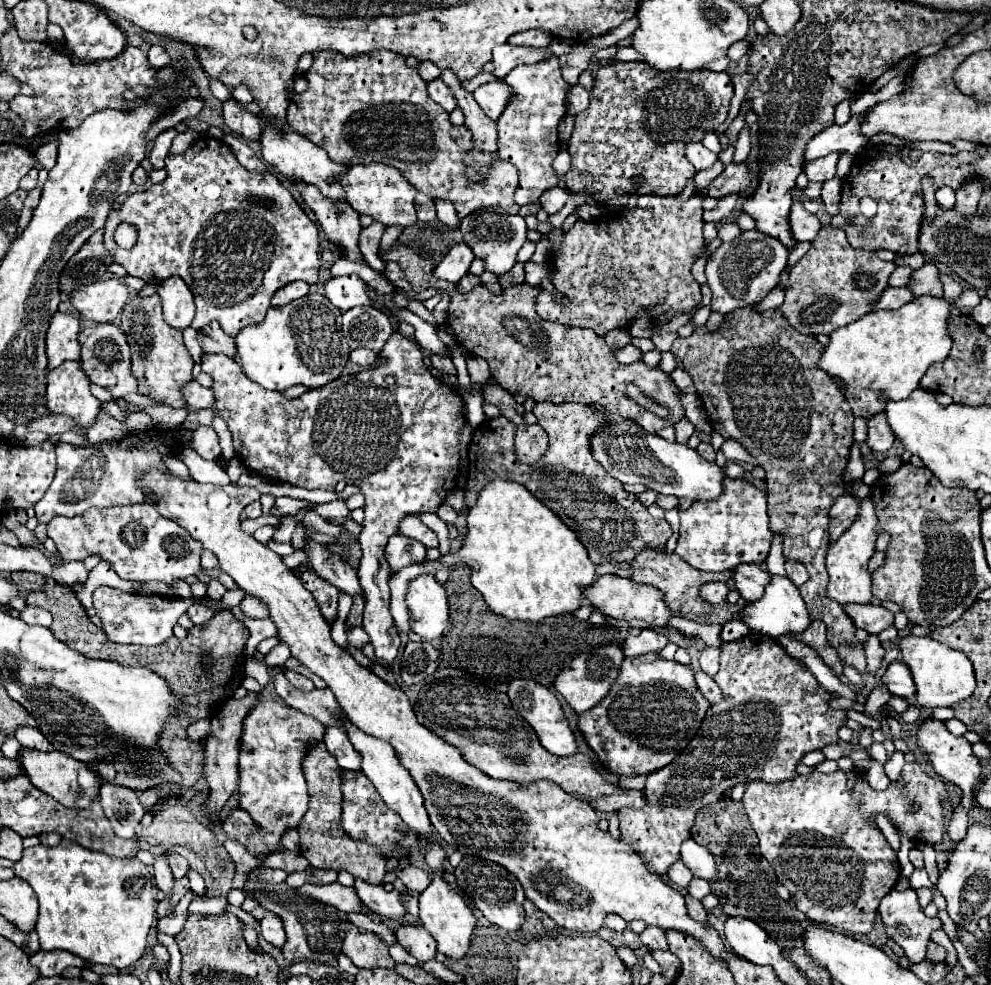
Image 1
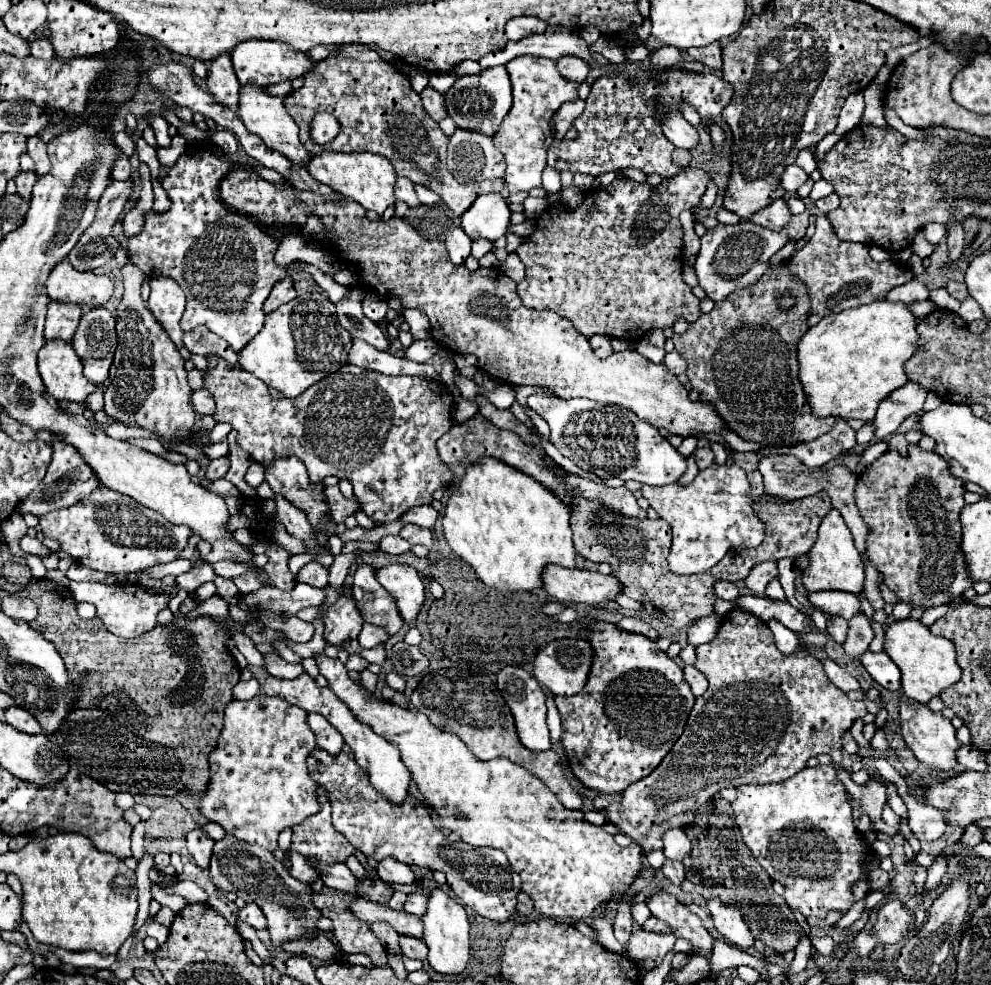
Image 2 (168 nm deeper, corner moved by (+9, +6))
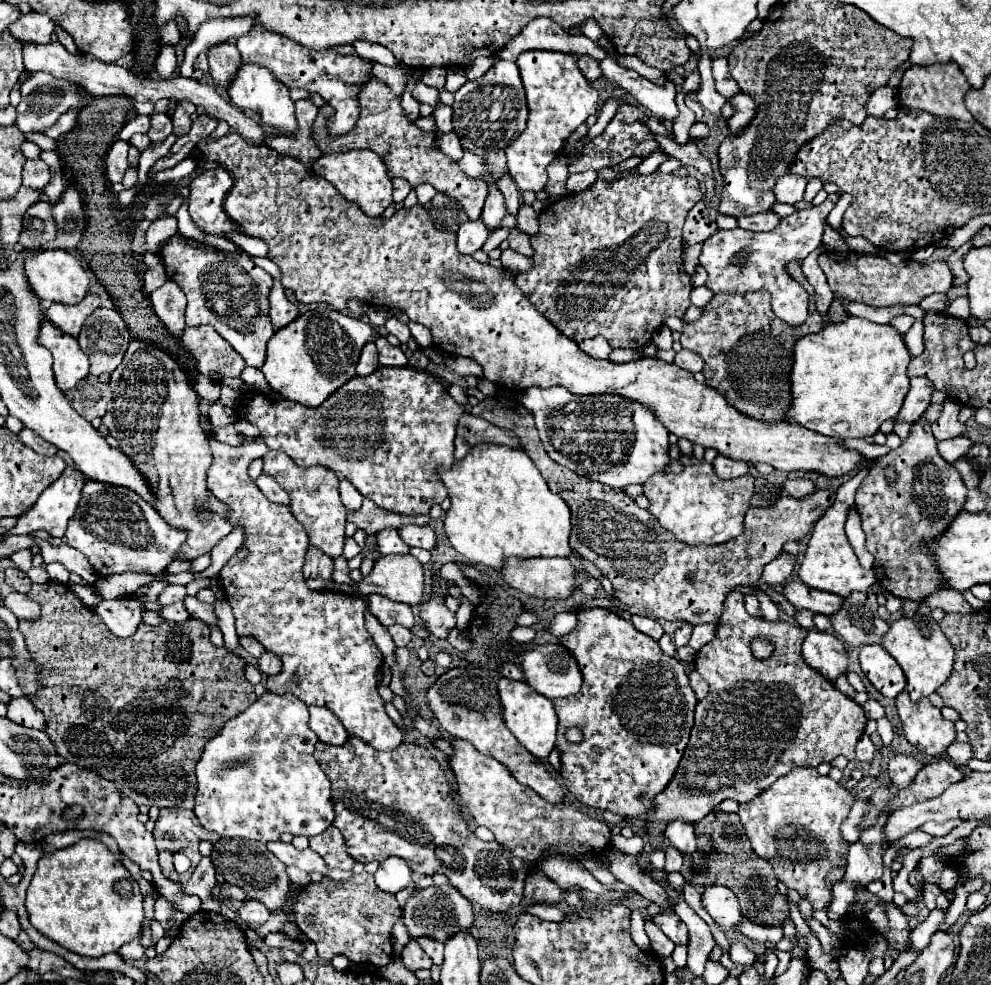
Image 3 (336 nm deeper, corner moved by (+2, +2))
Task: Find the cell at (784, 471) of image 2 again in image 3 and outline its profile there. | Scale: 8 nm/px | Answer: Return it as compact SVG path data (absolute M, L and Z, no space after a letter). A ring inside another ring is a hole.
M786 479L782 491L794 499L802 499L806 495L812 495L816 491L816 485L810 479Z

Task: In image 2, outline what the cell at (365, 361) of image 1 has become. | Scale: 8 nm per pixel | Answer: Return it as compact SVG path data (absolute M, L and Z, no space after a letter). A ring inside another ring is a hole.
M353 341L353 347L349 351L349 363L363 367L363 369L373 369L381 371L385 375L419 375L425 379L437 379L437 373L433 365L429 363L415 363L409 359L395 357L391 353L377 351L375 347L369 347L365 341Z

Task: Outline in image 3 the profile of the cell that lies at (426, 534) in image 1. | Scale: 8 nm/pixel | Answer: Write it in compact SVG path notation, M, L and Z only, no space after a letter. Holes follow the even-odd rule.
M418 525L400 527L400 537L410 547L422 547L428 551L432 551L436 545L436 533L428 525L424 525L424 527L418 527Z

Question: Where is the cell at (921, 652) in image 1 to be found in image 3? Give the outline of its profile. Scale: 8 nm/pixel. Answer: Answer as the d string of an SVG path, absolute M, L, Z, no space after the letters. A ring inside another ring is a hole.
M914 615L910 619L900 617L896 621L890 623L890 631L888 635L884 635L884 643L882 647L898 661L898 665L902 667L908 685L906 691L910 693L910 699L914 703L918 703L924 697L930 697L932 693L936 693L936 689L950 677L952 673L952 665L954 665L954 649L948 643L948 639L944 637L944 633L940 631L938 623L926 615Z

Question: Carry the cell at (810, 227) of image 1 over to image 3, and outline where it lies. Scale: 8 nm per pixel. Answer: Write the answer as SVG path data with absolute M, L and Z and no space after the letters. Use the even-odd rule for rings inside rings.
M774 211L756 213L756 215L748 215L748 217L738 219L738 225L748 231L772 231L772 229L776 229L778 223L780 223L780 215L776 215Z

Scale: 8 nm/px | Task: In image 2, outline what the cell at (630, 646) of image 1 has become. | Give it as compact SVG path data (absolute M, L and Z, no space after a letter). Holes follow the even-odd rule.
M623 617L621 623L619 623L619 627L625 629L625 631L631 631L631 633L645 635L645 637L649 637L649 639L653 639L653 641L659 639L659 633L657 633L649 623L645 623L645 621L637 619L637 617Z

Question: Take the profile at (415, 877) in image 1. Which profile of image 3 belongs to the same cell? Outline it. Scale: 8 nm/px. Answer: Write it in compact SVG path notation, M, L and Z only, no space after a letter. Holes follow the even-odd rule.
M388 857L380 863L380 869L374 875L376 885L386 893L398 893L412 883L412 869L400 857Z

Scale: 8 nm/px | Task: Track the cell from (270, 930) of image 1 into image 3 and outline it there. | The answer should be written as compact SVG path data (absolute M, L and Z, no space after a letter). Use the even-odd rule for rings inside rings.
M250 899L242 909L238 909L238 917L248 925L262 925L268 921L270 911L264 911L264 907L260 907L260 903Z

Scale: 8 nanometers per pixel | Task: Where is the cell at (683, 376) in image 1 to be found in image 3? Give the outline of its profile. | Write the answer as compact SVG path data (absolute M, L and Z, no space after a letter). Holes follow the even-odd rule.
M682 349L680 353L676 353L676 361L674 361L674 363L676 363L678 367L690 371L690 373L702 371L702 365L704 365L704 361L702 361L696 353L692 353L692 351L688 351L688 349Z

